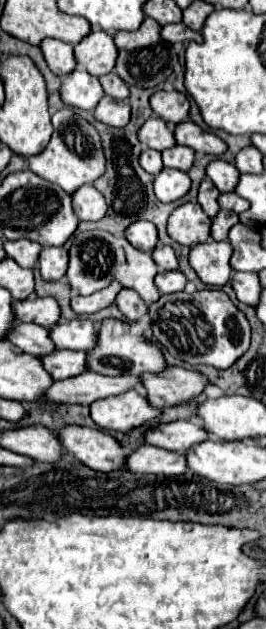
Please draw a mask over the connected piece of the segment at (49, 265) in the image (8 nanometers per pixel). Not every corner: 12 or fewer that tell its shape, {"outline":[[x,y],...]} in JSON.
{"outline":[[43,247],[39,271],[45,281],[65,277],[67,249]]}

